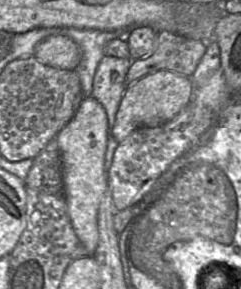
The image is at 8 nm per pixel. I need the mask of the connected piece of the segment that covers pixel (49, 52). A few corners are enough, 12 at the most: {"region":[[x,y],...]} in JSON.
{"region":[[51,35],[36,45],[44,65],[75,70],[81,51],[68,36]]}

